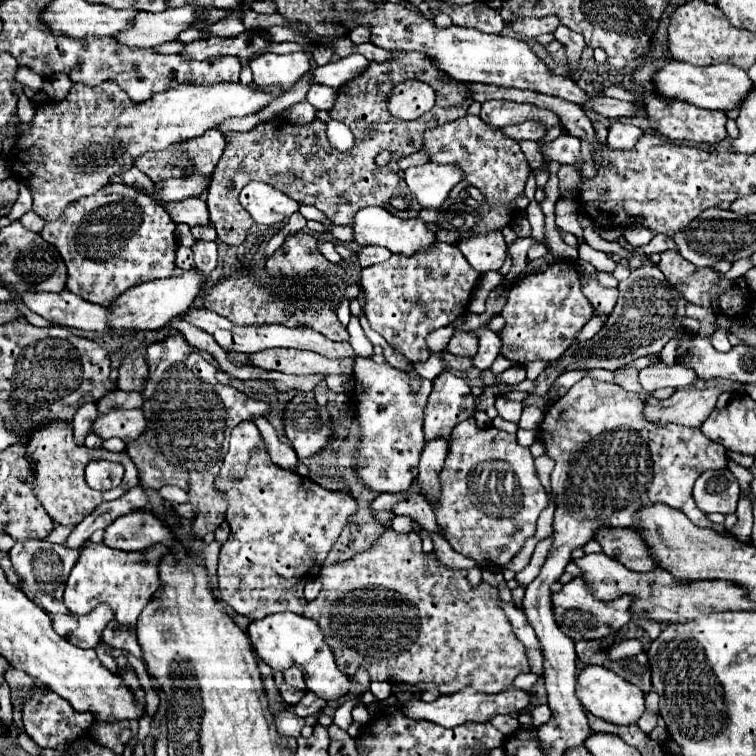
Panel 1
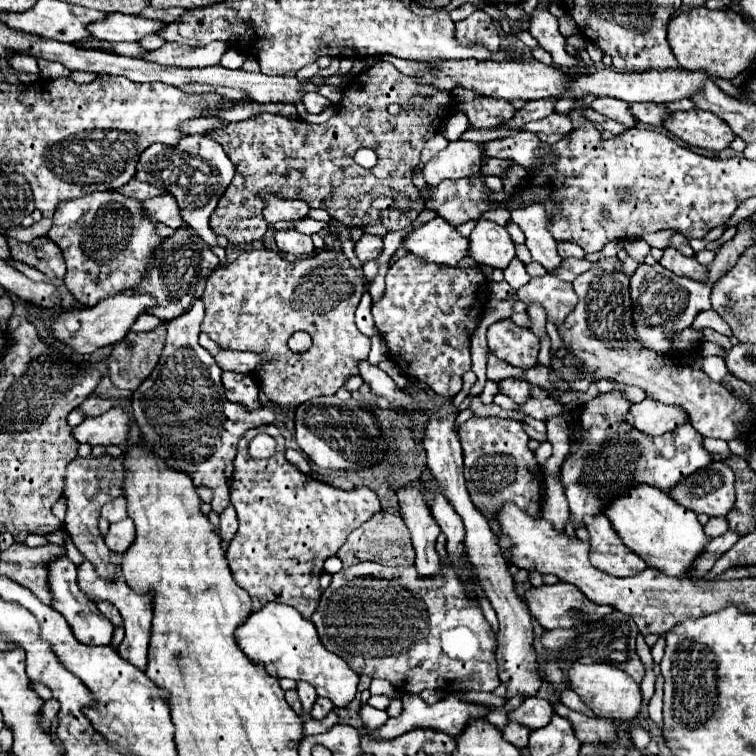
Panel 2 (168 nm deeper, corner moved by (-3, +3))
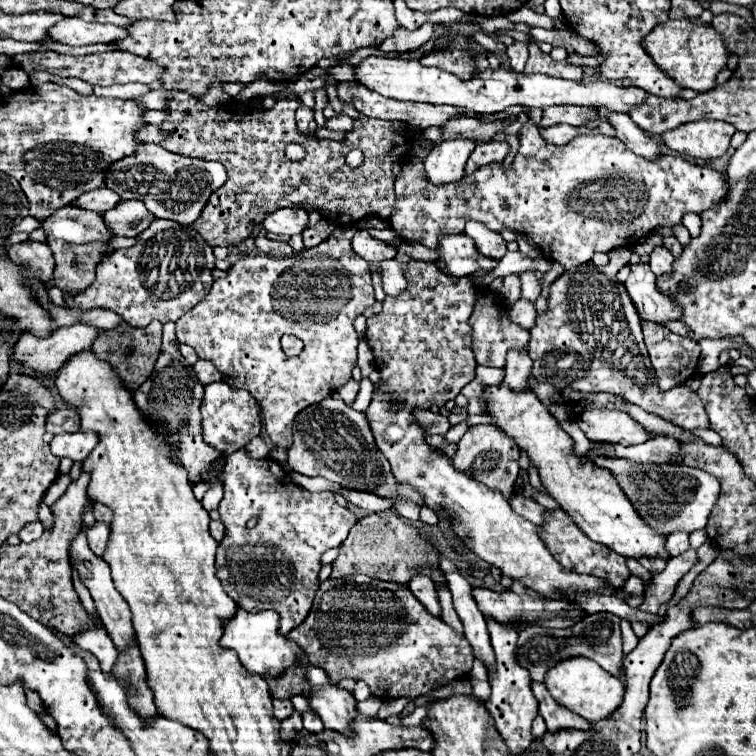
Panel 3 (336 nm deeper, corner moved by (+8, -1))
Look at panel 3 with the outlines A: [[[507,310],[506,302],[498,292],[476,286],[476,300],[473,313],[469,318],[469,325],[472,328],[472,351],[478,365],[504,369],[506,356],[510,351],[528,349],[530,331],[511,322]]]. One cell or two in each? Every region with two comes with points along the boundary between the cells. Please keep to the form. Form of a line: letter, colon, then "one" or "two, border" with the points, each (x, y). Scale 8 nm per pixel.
A: one

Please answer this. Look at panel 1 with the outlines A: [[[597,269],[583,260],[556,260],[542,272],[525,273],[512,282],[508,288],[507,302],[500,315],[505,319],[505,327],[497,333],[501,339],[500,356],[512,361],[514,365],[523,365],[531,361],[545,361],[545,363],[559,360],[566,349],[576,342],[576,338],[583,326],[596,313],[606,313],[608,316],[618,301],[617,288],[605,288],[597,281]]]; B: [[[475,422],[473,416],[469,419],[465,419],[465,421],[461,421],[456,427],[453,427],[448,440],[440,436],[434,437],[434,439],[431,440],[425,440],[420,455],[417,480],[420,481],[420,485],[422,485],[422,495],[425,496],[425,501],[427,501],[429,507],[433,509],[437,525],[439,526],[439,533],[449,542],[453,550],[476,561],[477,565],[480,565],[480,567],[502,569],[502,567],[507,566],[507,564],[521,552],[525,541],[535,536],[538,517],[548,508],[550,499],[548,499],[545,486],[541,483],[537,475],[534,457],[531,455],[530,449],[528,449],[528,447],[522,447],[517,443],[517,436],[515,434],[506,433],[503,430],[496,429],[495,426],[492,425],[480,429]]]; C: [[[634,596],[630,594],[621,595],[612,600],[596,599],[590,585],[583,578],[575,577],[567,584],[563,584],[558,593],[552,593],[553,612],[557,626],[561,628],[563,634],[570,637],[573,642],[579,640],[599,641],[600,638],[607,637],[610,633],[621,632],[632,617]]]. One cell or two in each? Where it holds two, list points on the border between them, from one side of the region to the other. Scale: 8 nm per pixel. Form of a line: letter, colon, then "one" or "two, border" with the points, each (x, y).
A: two, border (576, 260), (582, 293), (592, 305), (594, 313)
B: two, border (448, 440), (448, 449), (438, 475), (438, 494), (434, 499), (427, 495), (425, 496)
C: one

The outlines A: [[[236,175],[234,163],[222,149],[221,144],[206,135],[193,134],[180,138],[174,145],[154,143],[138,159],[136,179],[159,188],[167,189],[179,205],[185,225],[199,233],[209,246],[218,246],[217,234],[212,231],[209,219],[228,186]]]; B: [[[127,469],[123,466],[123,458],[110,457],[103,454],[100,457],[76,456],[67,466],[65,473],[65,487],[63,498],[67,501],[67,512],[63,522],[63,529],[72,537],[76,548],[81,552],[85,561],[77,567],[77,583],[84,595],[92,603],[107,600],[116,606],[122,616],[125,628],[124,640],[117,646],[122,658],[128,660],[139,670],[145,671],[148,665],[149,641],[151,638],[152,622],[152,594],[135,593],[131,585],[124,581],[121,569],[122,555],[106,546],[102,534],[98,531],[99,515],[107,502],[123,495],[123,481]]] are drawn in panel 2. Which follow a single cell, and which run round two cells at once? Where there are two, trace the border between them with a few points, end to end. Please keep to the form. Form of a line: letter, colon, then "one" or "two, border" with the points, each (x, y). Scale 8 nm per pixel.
A: one
B: two, border (111, 552), (110, 559), (114, 564), (112, 580), (100, 576), (94, 566), (85, 560)

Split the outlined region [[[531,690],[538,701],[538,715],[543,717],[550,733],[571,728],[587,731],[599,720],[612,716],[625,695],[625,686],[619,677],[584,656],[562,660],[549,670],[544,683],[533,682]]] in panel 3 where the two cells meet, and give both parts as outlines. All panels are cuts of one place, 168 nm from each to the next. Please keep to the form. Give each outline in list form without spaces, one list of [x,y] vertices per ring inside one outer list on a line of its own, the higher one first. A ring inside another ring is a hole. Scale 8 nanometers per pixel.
[[[584,656],[568,658],[553,666],[545,676],[544,683],[557,703],[585,718],[592,725],[612,716],[613,712],[620,708],[625,695],[625,686],[619,677],[612,676],[597,662]]]
[[[533,682],[531,690],[538,701],[538,715],[545,720],[547,732],[557,733],[571,728],[587,731],[591,728],[592,724],[588,720],[557,703],[545,683]]]

